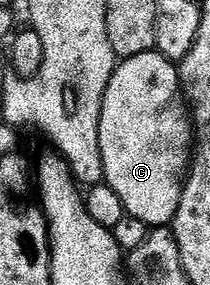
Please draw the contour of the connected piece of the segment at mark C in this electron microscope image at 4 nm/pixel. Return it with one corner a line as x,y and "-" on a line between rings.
152,50
116,63
115,73
103,95
103,105
99,107
98,147
102,179
123,203
124,213
148,226
167,226
175,219
181,185
189,168
193,132
185,119
185,112
179,109
179,100
181,104
178,67

